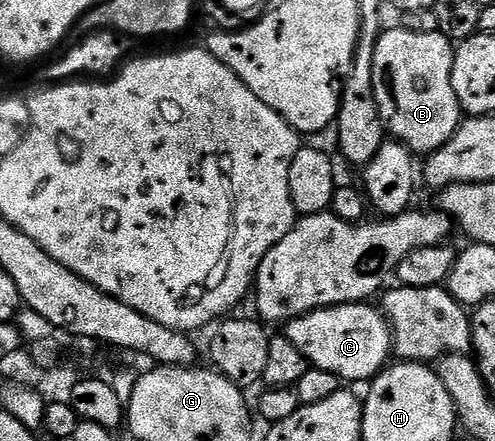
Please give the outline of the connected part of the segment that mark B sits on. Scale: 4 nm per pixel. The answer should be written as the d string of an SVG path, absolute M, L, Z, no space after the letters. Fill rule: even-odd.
M435 29L388 31L374 49L374 97L387 134L405 143L413 153L431 153L454 137L462 110L451 84L455 63L453 40Z

